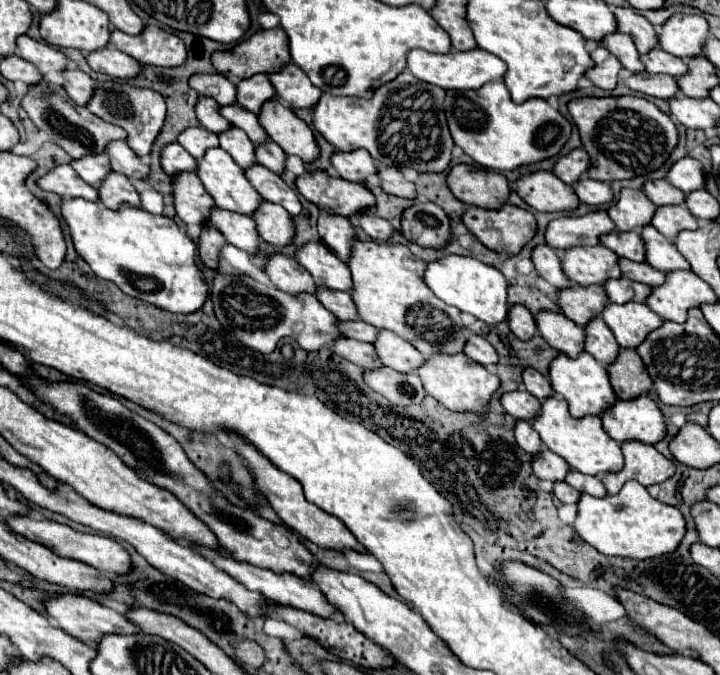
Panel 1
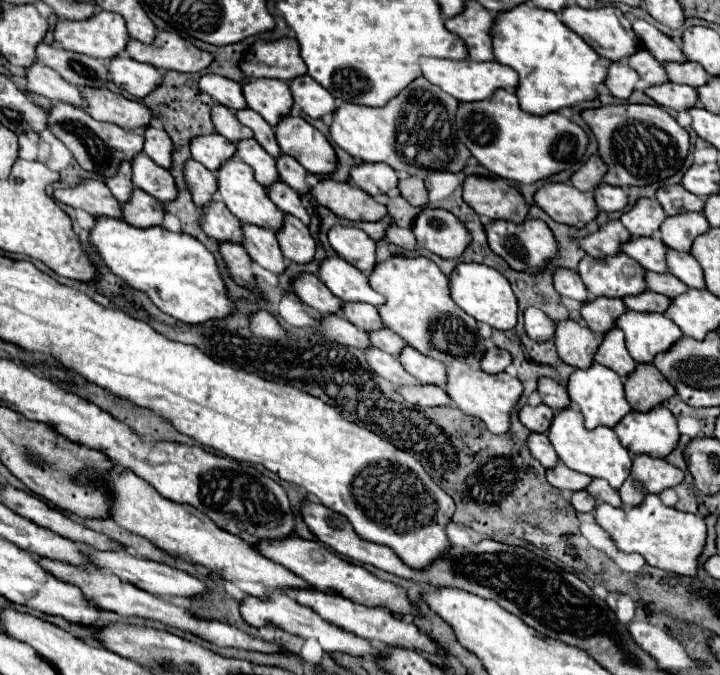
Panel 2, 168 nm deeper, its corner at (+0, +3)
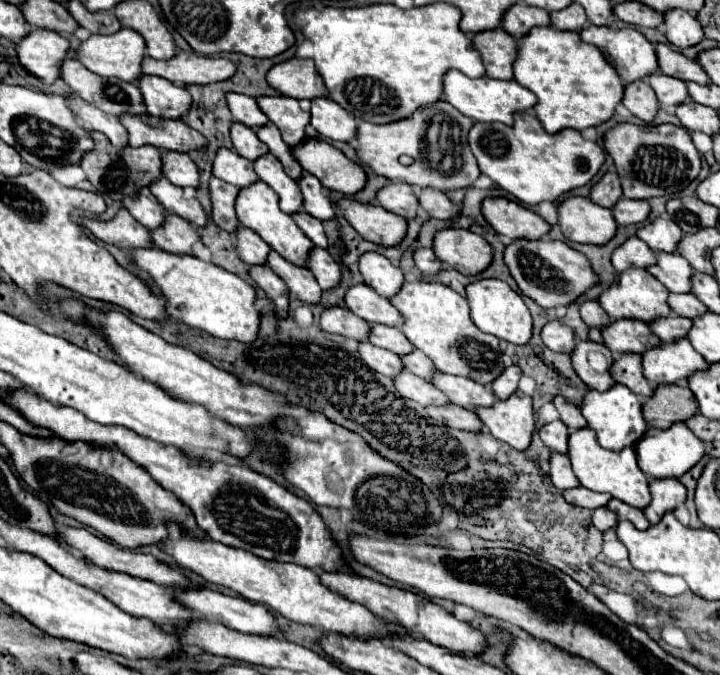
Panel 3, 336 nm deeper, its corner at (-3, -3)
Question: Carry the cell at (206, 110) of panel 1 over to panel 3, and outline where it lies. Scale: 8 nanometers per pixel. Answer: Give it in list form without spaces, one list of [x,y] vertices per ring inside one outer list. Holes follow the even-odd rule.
[[[235,122],[231,126],[231,140],[233,140],[233,146],[235,146],[237,154],[251,160],[251,162],[255,158],[261,158],[263,154],[269,154],[267,146],[263,146],[263,142],[259,142],[255,130],[247,128],[247,126],[239,124],[239,122]]]

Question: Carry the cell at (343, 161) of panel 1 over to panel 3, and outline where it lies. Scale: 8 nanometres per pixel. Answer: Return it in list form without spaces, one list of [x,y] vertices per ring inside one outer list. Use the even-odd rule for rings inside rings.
[[[401,182],[381,188],[377,192],[377,202],[385,210],[399,214],[403,218],[415,218],[419,212],[419,200],[417,200],[413,188],[409,184],[401,184]]]

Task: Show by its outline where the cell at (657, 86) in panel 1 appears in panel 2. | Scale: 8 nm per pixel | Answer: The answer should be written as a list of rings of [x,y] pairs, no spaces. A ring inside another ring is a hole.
[[[658,84],[646,90],[646,94],[660,106],[672,108],[672,110],[686,110],[692,108],[698,100],[696,88],[688,88],[688,86],[680,86],[680,84]]]

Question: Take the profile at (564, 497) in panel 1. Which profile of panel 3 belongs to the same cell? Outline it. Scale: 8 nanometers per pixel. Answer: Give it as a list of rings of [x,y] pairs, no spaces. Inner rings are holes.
[[[597,508],[597,510],[593,510],[593,526],[599,532],[615,528],[615,522],[619,522],[619,518],[609,508]]]

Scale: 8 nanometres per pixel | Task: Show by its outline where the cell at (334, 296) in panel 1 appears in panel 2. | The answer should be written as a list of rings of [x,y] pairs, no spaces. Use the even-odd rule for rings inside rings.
[[[342,302],[342,308],[340,308],[340,316],[350,320],[356,328],[360,330],[378,330],[382,328],[382,320],[378,316],[378,310],[376,306],[372,304],[344,304]]]

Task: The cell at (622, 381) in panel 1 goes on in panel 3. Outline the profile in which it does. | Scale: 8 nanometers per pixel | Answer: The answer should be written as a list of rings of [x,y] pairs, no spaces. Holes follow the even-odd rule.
[[[665,384],[655,388],[655,394],[645,400],[643,416],[647,424],[659,430],[667,430],[675,422],[685,422],[697,414],[697,400],[689,388],[677,384]]]

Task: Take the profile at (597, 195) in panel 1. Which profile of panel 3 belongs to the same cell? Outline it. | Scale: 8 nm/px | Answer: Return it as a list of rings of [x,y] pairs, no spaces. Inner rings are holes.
[[[619,200],[617,206],[613,208],[613,216],[617,220],[617,224],[627,226],[627,224],[641,224],[649,218],[651,206],[647,200]]]

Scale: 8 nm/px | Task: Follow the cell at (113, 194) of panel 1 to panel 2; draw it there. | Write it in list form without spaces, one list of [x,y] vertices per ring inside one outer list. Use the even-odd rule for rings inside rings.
[[[134,188],[130,194],[130,200],[122,204],[122,218],[138,228],[148,228],[148,226],[158,226],[162,224],[164,210],[158,208],[156,198],[152,198],[148,192]]]

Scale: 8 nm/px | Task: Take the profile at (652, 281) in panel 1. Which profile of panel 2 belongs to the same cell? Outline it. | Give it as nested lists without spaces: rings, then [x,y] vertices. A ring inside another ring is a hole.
[[[646,272],[644,280],[646,280],[646,284],[648,284],[648,290],[660,292],[660,294],[670,296],[670,298],[674,298],[674,296],[678,296],[680,292],[686,292],[686,290],[688,290],[688,286],[686,286],[684,282],[680,282],[676,276],[668,274],[668,272],[666,272],[666,274]]]

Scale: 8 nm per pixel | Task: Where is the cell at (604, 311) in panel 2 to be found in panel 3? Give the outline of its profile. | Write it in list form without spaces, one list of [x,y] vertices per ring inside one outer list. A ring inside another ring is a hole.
[[[617,320],[603,330],[605,346],[615,354],[641,354],[643,350],[651,350],[651,346],[659,346],[659,338],[651,332],[651,328],[639,320]]]

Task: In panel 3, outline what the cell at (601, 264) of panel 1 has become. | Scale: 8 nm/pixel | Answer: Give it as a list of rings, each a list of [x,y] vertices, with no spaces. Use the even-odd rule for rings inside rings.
[[[629,268],[623,274],[619,274],[617,282],[613,282],[613,286],[609,290],[603,292],[603,296],[599,298],[599,304],[605,308],[605,312],[609,314],[611,320],[635,318],[635,320],[647,324],[647,322],[651,322],[651,318],[671,314],[671,308],[667,306],[667,294],[669,294],[669,290],[663,284],[659,284],[647,270]]]

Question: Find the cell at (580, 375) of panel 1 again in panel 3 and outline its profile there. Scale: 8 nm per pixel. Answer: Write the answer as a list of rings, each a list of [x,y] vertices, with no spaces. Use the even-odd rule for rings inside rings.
[[[615,384],[611,390],[607,392],[597,392],[597,390],[589,390],[589,394],[585,396],[583,404],[581,404],[581,414],[585,416],[589,428],[595,430],[597,440],[603,448],[607,450],[623,450],[627,446],[633,446],[635,442],[639,442],[639,438],[647,432],[647,422],[643,418],[643,398],[635,396],[627,386],[623,384]]]

